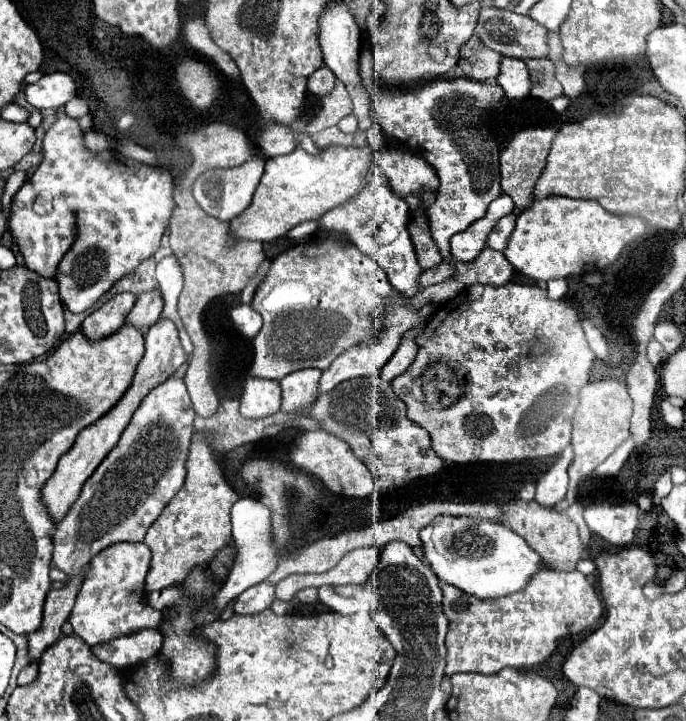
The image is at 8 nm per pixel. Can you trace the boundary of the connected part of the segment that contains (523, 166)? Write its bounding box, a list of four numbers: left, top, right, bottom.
[500,127,558,209]

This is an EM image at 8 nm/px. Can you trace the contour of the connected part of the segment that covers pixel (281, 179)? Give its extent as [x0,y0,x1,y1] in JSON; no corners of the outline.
[230,145,374,241]

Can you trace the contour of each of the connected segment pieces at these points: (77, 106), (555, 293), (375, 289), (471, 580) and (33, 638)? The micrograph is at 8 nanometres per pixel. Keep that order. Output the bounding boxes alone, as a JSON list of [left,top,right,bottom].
[[64,97,88,119],[548,279,568,299],[250,241,398,381],[420,517,542,599],[28,377,194,661]]

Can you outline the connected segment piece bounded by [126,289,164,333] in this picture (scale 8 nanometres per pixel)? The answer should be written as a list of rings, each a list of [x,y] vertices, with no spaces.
[[[154,289],[150,293],[144,293],[138,297],[134,309],[128,313],[126,323],[134,325],[136,329],[142,329],[142,333],[146,333],[146,329],[150,329],[150,325],[154,325],[154,321],[158,321],[160,313],[162,313],[162,295],[160,289]]]

